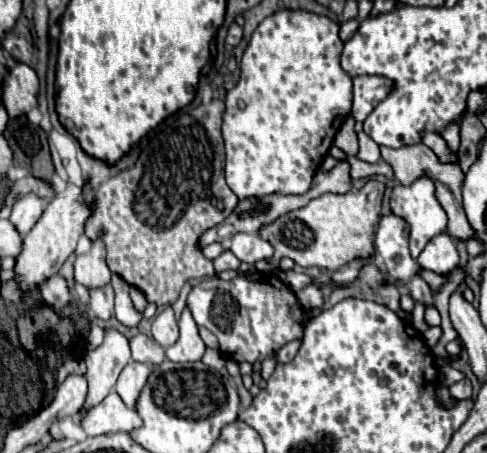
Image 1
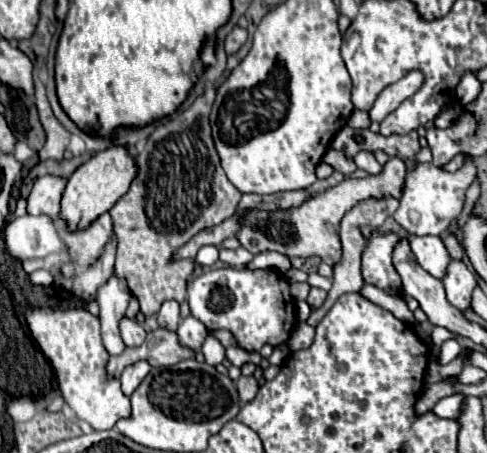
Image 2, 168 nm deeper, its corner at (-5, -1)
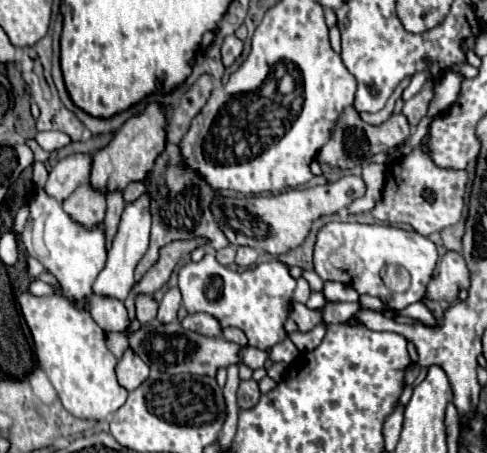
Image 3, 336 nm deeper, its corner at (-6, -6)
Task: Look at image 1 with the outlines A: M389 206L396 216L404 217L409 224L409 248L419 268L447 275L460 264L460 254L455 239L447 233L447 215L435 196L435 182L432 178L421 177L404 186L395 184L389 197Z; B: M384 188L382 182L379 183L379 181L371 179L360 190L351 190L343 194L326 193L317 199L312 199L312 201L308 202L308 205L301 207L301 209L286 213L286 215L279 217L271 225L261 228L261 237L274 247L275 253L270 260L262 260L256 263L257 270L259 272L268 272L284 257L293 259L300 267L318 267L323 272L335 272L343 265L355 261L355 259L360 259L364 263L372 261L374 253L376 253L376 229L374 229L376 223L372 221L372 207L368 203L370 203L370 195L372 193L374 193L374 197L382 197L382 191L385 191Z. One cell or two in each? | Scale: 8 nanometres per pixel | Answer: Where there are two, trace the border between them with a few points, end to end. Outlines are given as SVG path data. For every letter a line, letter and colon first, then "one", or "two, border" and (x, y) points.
A: two, border (446, 232), (437, 234), (423, 248), (416, 257), (417, 259)
B: one

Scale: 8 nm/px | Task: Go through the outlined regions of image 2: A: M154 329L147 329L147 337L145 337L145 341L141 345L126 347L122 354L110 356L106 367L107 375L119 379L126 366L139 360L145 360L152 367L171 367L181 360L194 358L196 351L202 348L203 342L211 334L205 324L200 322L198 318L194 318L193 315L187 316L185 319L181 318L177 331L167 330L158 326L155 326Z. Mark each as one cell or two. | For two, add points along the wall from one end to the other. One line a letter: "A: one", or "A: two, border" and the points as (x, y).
A: two, border (176, 331), (175, 333), (182, 345), (187, 345), (196, 350)

